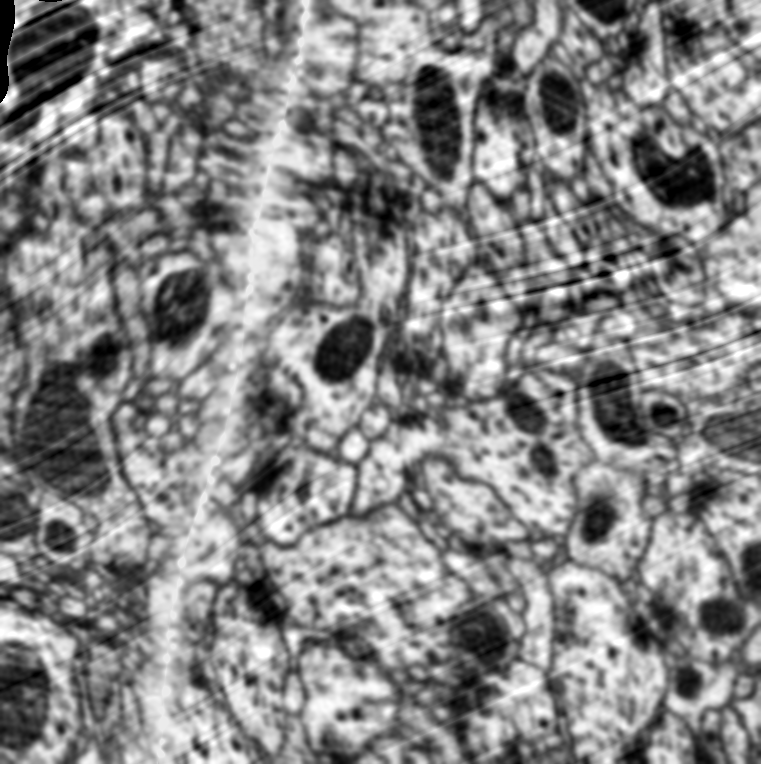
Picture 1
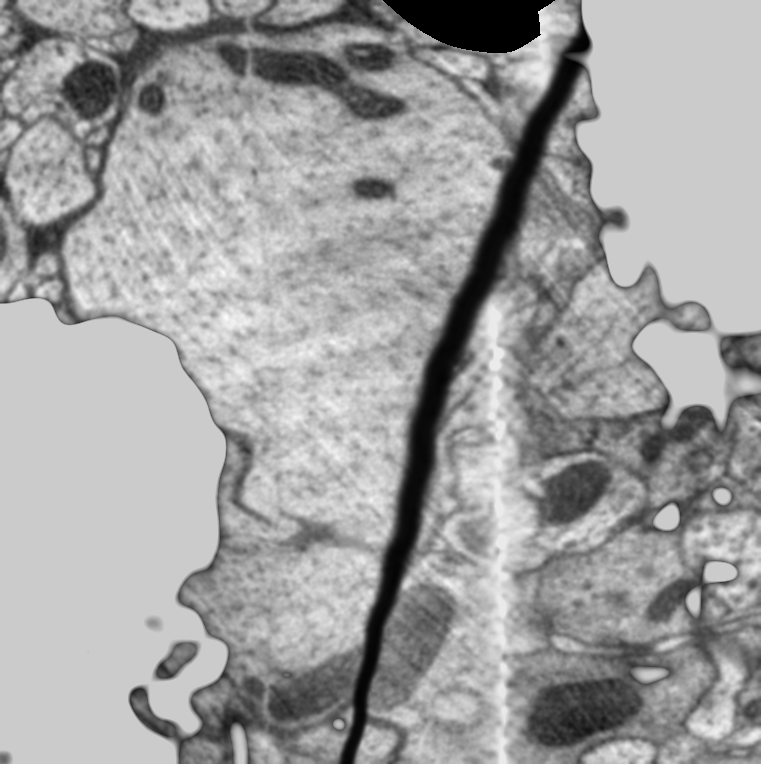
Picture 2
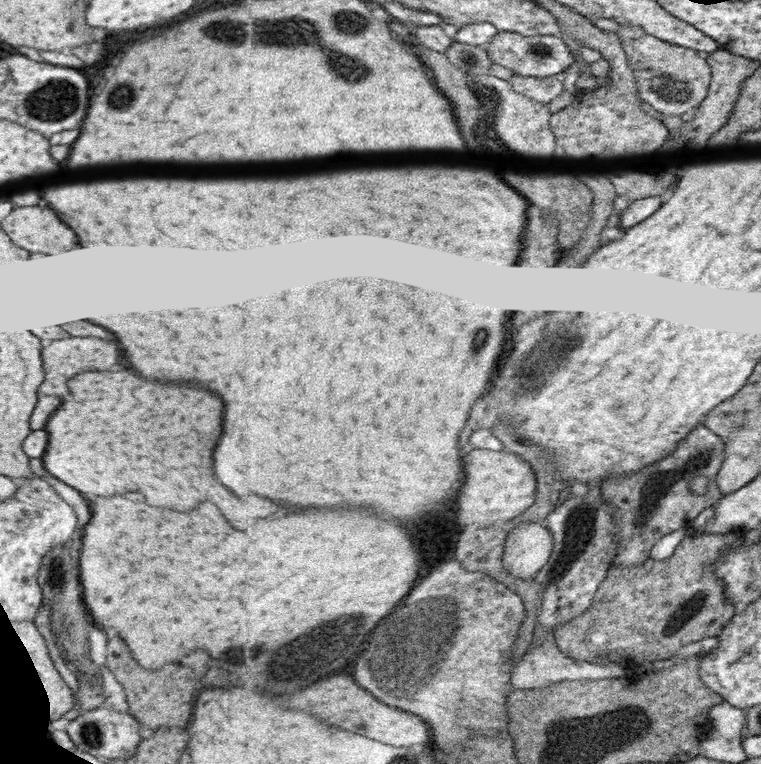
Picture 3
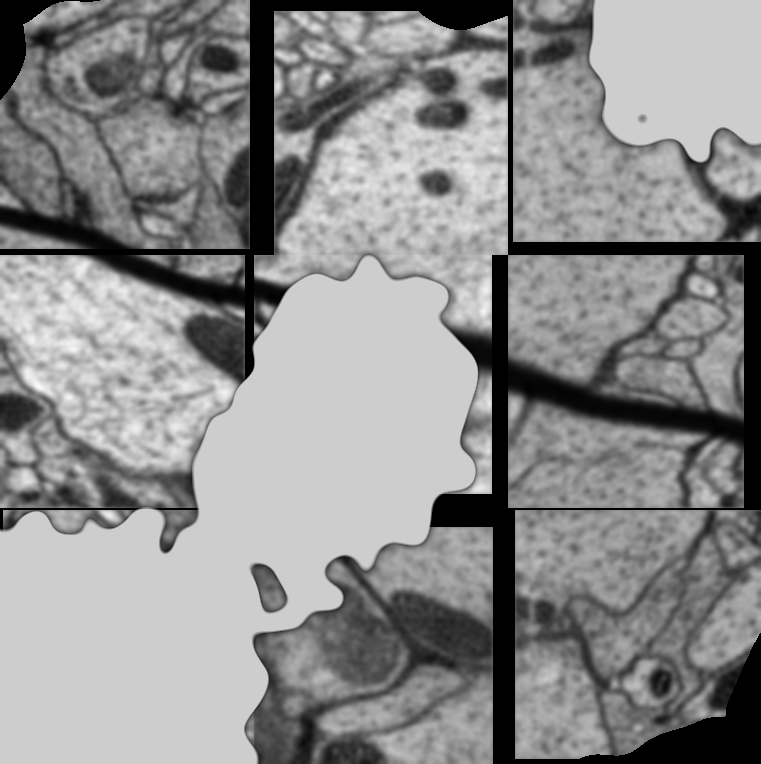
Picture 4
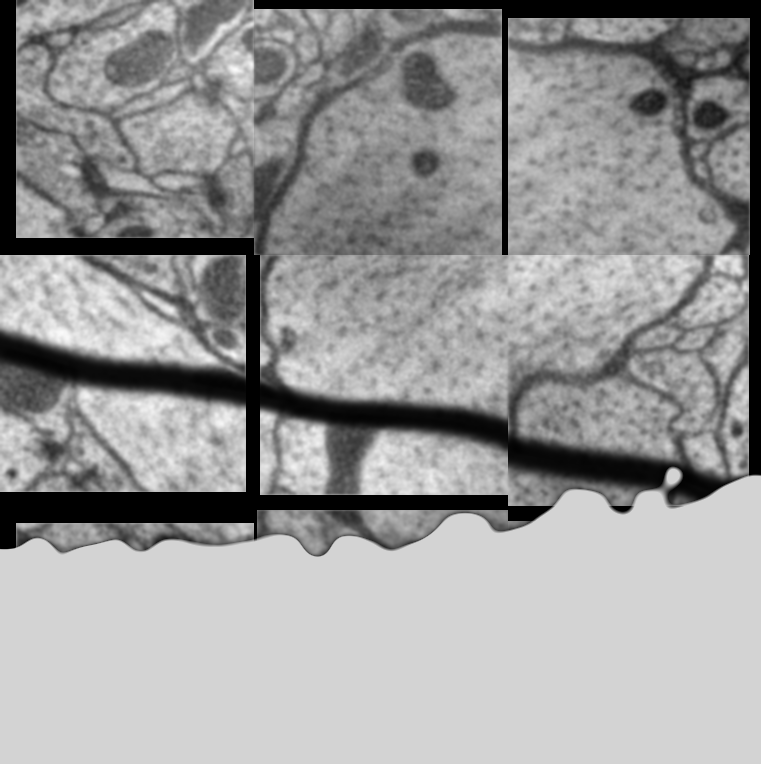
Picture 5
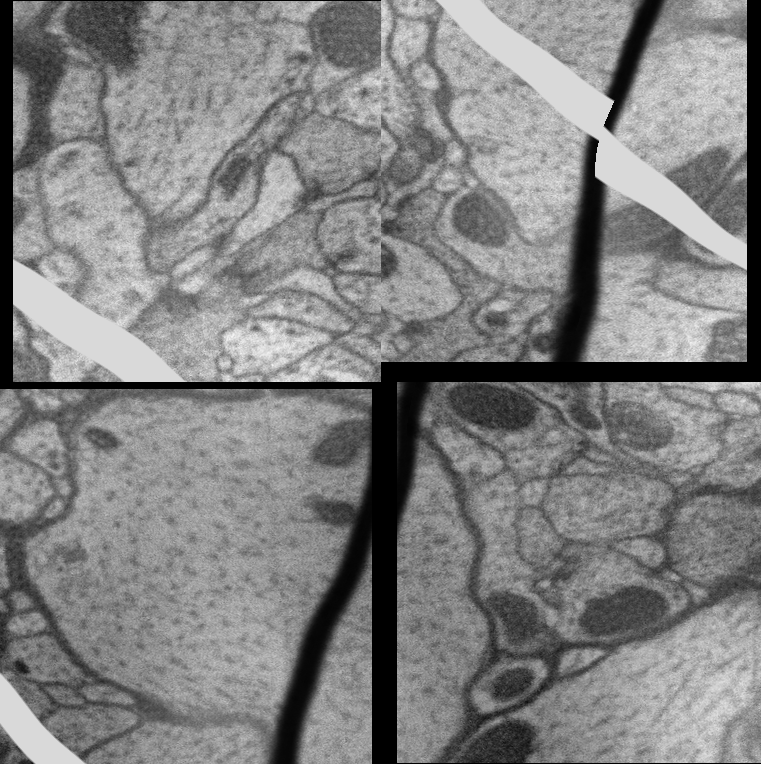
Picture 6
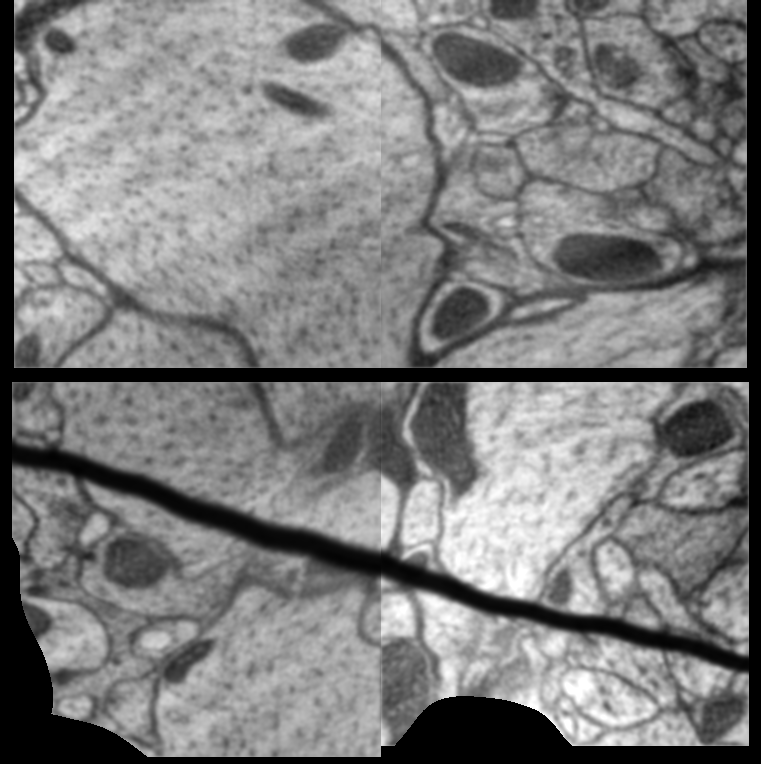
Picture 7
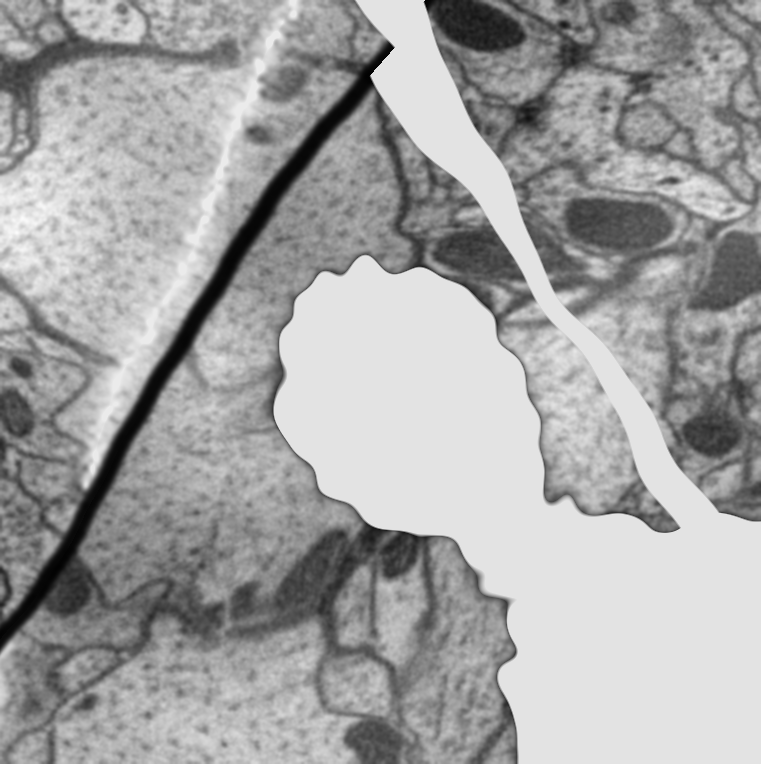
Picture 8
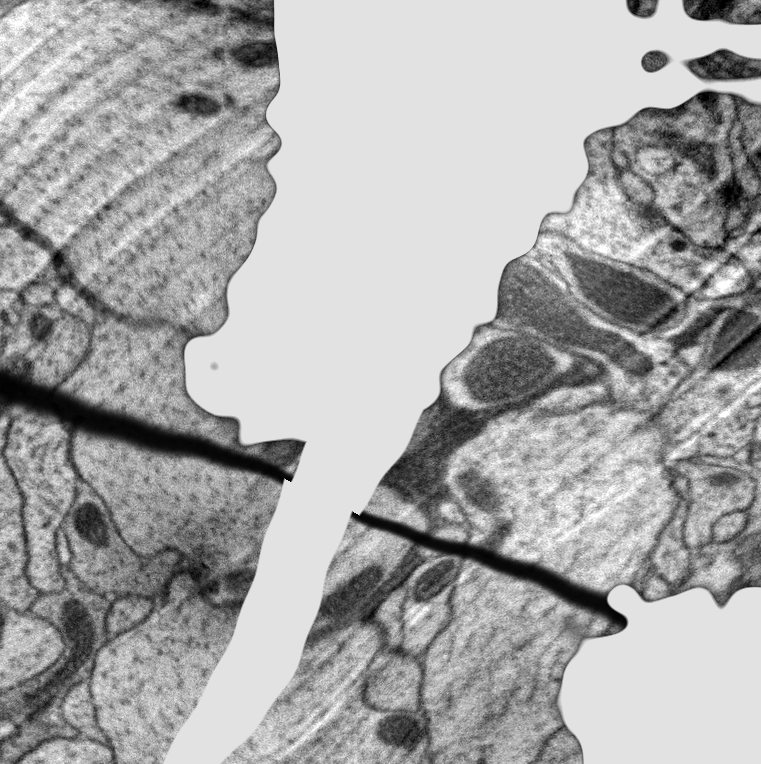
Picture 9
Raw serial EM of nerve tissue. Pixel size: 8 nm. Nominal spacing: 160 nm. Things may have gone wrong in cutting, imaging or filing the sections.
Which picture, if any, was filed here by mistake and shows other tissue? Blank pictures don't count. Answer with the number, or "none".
1

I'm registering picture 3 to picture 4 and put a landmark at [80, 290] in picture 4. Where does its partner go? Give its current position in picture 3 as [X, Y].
[682, 260]

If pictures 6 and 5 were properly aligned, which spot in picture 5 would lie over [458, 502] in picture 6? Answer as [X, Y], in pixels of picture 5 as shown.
[302, 164]

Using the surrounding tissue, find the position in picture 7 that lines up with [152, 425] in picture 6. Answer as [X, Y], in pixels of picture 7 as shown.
[128, 29]

